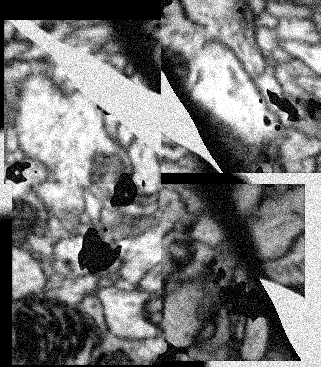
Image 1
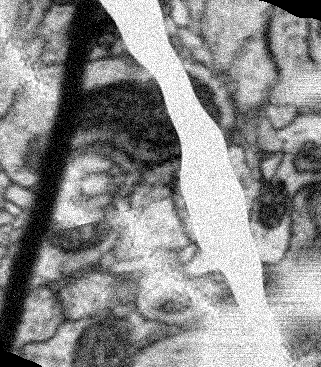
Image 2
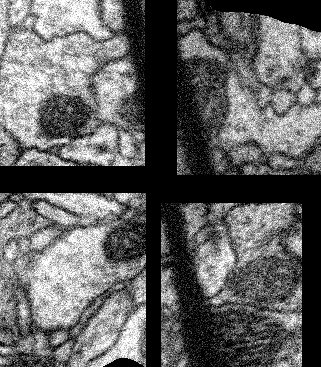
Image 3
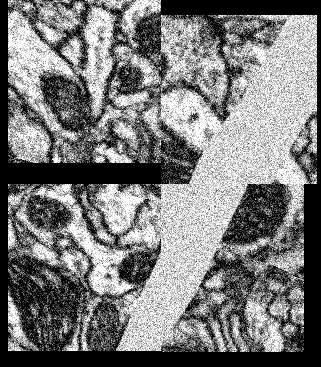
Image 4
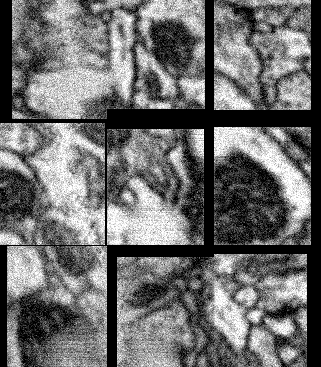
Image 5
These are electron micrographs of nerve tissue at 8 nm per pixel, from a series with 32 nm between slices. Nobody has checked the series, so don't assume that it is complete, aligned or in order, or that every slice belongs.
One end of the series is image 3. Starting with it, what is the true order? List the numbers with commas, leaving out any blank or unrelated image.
3, 5, 4, 2, 1

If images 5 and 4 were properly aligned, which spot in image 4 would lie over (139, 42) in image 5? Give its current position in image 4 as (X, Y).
(122, 42)

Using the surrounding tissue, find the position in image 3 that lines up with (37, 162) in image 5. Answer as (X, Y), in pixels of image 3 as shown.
(141, 300)

